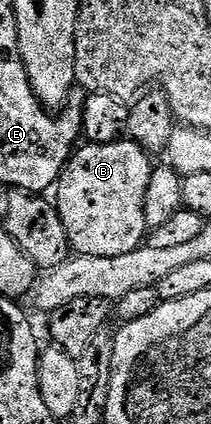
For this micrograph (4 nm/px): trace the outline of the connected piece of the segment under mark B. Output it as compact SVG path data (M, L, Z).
M128 138L110 144L86 143L69 157L55 185L55 207L76 255L114 258L143 244L147 236L144 198L155 167L151 161L150 154Z

